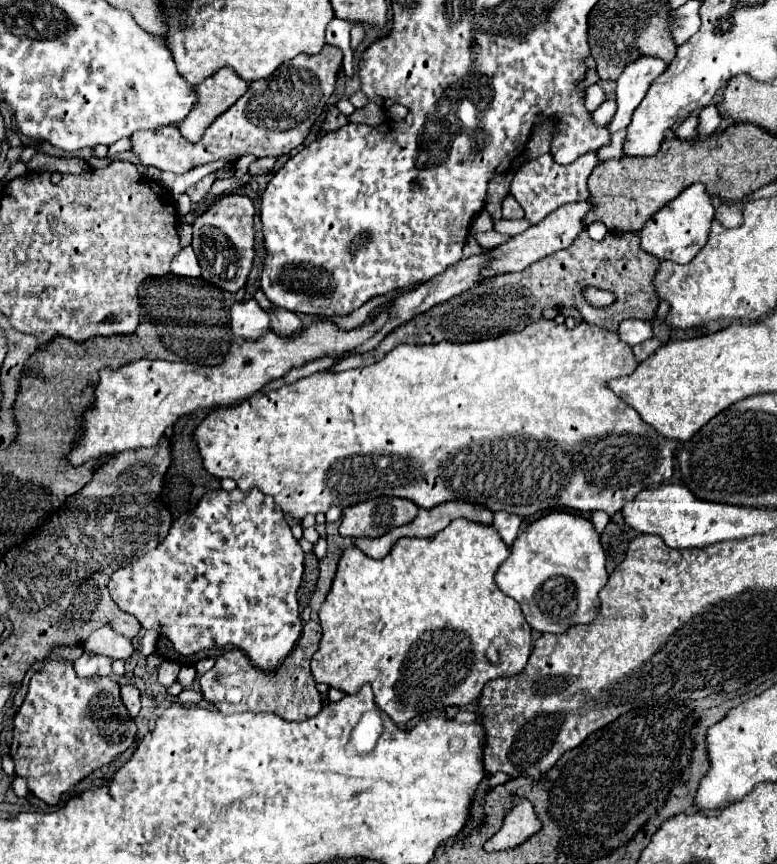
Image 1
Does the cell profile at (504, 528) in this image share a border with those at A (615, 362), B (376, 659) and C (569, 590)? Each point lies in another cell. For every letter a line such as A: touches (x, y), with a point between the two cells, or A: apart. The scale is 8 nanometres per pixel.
A: touches (510, 512)
B: touches (500, 536)
C: touches (515, 537)

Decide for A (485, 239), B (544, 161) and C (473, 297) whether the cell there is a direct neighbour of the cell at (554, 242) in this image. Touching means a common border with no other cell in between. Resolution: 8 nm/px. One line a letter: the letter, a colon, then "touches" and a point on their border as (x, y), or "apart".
A: touches (501, 243)
B: touches (559, 208)
C: touches (533, 261)

